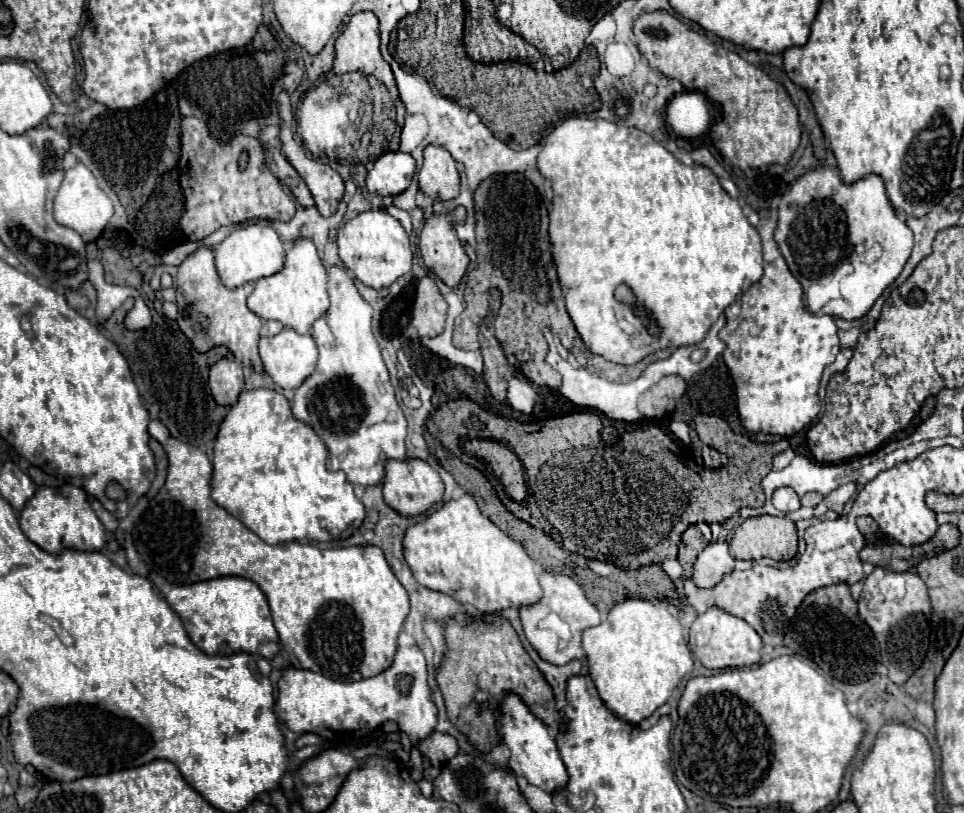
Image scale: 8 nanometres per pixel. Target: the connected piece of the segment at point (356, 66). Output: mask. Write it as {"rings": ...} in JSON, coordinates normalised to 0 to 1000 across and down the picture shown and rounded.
{"rings":[[[373,14],[369,18],[365,18],[365,23],[361,26],[361,31],[357,33],[355,43],[349,48],[349,73],[346,73],[346,85],[344,90],[365,90],[365,87],[376,87],[380,92],[388,92],[390,97],[394,97],[405,117],[409,119],[411,124],[411,132],[419,132],[415,119],[413,119],[413,109],[411,109],[411,102],[409,102],[409,92],[407,92],[407,85],[405,80],[396,73],[396,65],[394,65],[394,41],[392,41],[392,23],[386,14]]]}

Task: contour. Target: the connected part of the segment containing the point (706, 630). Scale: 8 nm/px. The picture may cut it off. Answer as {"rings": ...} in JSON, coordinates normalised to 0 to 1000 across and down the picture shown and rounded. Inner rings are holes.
{"rings":[[[737,747],[732,754],[724,756],[716,771],[716,801],[728,813],[732,823],[755,823],[755,820],[774,820],[788,813],[790,786],[788,781],[768,759],[753,754],[747,747]]]}

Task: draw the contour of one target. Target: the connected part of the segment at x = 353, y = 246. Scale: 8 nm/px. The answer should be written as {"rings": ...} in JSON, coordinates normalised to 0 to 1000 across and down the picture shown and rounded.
{"rings":[[[384,257],[371,262],[357,279],[353,279],[349,299],[357,328],[361,328],[361,333],[365,333],[369,343],[376,346],[380,353],[386,355],[405,353],[413,341],[425,336],[427,331],[427,306],[423,289],[417,282],[415,272],[405,267],[398,257]]]}

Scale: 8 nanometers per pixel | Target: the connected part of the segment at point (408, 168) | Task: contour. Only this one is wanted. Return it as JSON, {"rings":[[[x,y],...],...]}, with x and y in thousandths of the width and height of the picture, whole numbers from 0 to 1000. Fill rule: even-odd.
{"rings":[[[402,186],[398,188],[380,215],[380,230],[386,240],[402,242],[423,232],[432,213],[432,198],[425,188]]]}

